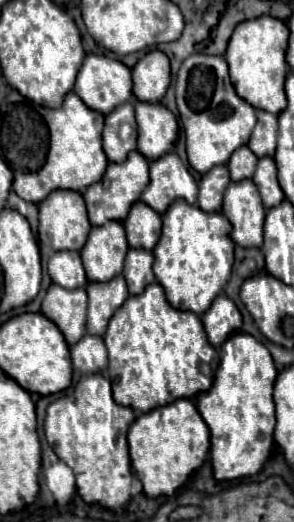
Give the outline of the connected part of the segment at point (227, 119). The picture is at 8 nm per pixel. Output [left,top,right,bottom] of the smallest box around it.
[175,53,257,175]

